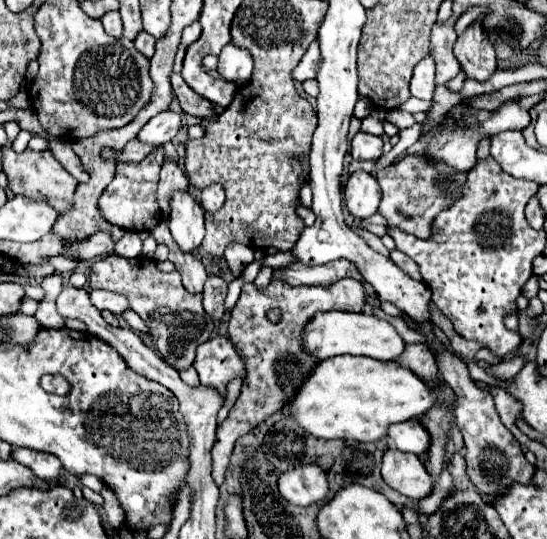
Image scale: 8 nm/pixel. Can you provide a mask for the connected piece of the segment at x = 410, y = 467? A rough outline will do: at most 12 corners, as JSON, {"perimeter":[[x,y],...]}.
{"perimeter":[[385,451],[381,475],[389,487],[415,501],[433,481],[421,459]]}

